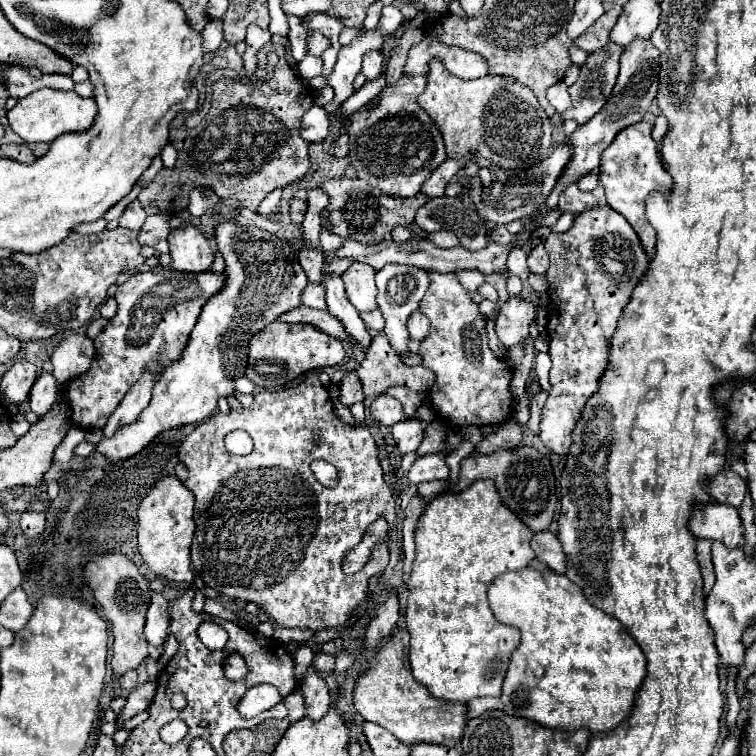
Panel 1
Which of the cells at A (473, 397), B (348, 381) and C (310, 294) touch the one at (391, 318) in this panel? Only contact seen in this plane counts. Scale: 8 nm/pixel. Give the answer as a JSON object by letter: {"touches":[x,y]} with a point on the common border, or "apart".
{"A":{"touches":[426,288]},"B":"apart","C":"apart"}

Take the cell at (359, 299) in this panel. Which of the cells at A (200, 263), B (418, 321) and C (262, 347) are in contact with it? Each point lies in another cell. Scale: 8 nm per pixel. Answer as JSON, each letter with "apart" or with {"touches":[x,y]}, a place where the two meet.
{"A":"apart","B":"apart","C":"apart"}

